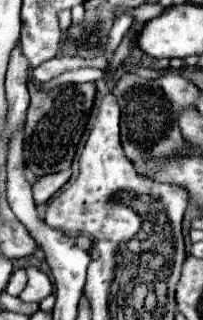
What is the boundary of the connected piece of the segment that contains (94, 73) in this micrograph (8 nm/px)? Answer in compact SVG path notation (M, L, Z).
M82 68L82 70L72 70L72 72L64 72L60 74L58 78L46 82L46 84L40 84L44 90L50 90L54 86L60 86L60 84L66 84L66 82L96 82L100 78L106 78L104 70L96 70L96 68Z

